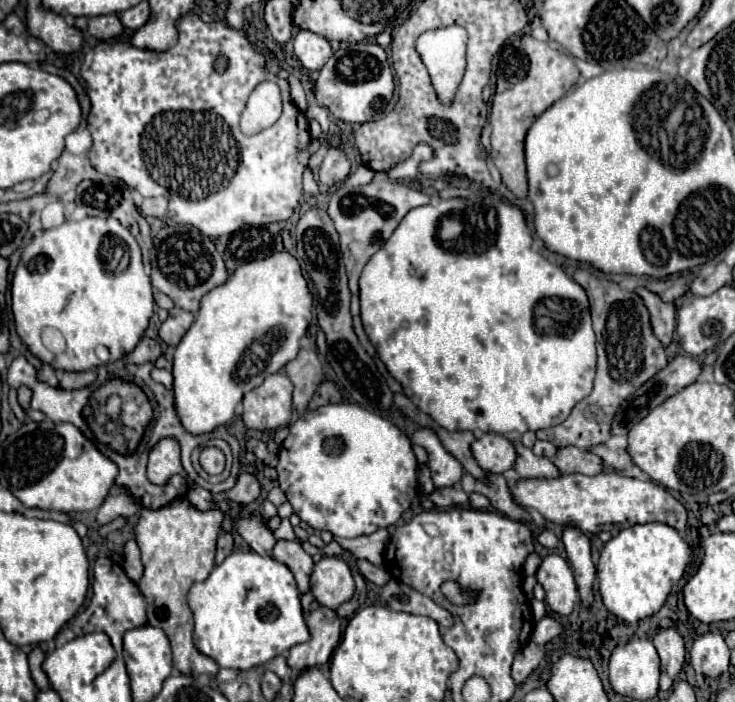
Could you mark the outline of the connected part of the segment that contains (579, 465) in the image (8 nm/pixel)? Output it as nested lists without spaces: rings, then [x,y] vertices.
[[[564,446],[552,458],[552,464],[560,470],[560,474],[600,474],[602,460],[590,450],[580,450],[576,446]]]

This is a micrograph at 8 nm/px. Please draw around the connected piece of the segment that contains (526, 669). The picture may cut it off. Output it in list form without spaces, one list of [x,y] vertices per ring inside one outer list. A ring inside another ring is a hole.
[[[530,640],[514,658],[514,664],[512,664],[514,682],[522,684],[532,674],[532,670],[536,670],[542,656],[544,656],[544,650],[540,646],[536,646],[536,642]]]

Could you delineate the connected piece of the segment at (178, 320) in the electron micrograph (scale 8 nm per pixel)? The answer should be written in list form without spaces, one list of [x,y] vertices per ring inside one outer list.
[[[172,308],[170,316],[162,322],[158,334],[160,334],[160,338],[166,344],[176,346],[182,340],[182,336],[188,332],[192,322],[194,322],[194,314],[192,312],[184,312],[182,308]]]

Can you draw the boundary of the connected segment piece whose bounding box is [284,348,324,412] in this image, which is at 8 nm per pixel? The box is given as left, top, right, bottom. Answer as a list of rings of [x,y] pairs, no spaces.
[[[300,348],[298,356],[290,360],[284,370],[294,384],[294,406],[298,412],[302,412],[324,378],[320,360],[312,348]]]

